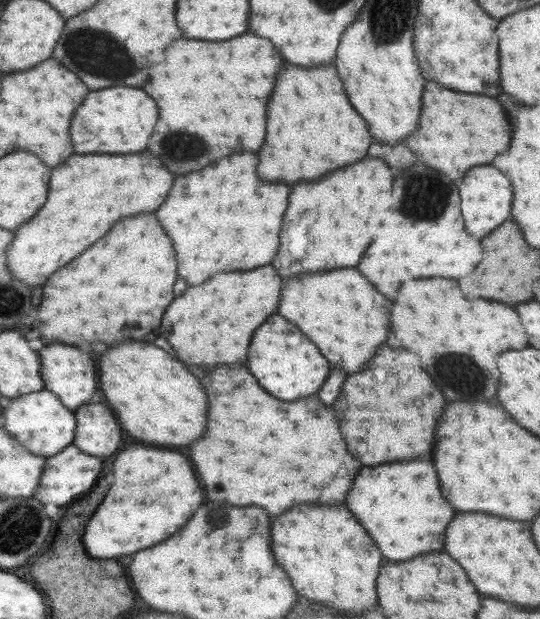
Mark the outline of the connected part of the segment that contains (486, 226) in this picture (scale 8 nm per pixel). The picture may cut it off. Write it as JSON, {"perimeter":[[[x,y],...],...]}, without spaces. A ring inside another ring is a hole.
{"perimeter":[[[476,166],[460,186],[460,196],[464,196],[464,216],[468,216],[468,228],[472,228],[472,236],[484,238],[494,228],[498,228],[508,216],[512,206],[512,190],[508,178],[498,172],[494,166]]]}

